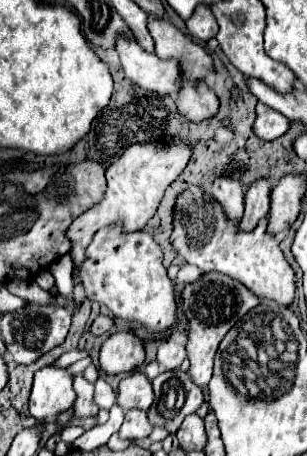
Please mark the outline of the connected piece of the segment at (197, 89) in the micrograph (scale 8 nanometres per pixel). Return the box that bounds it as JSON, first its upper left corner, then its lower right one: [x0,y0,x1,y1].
[176,81,218,121]

